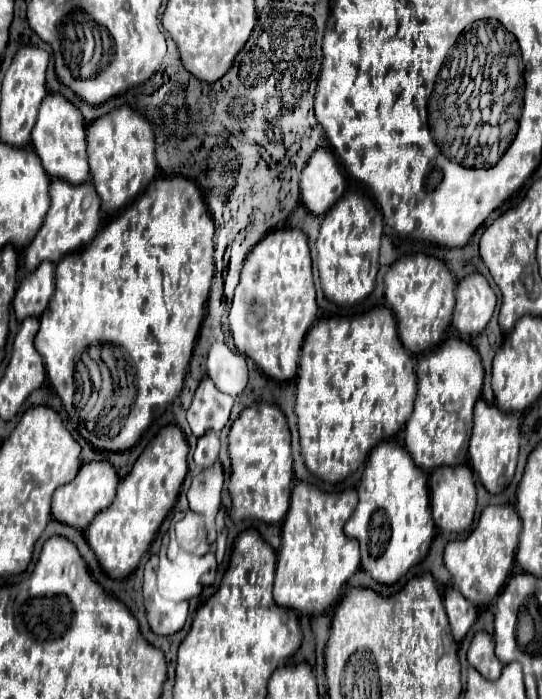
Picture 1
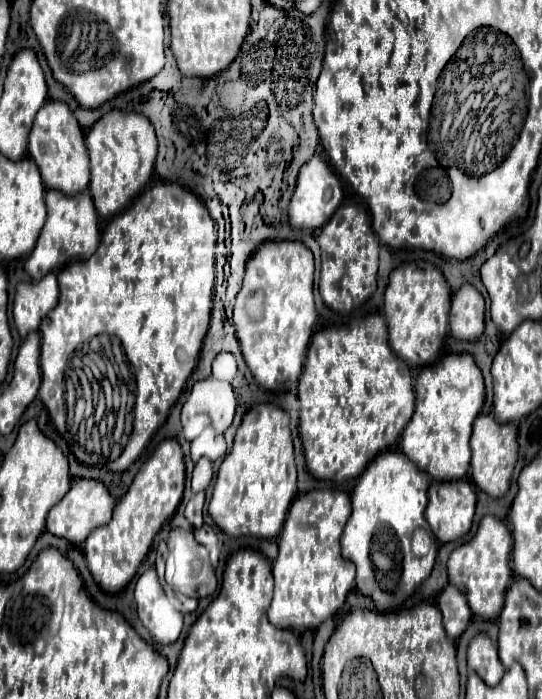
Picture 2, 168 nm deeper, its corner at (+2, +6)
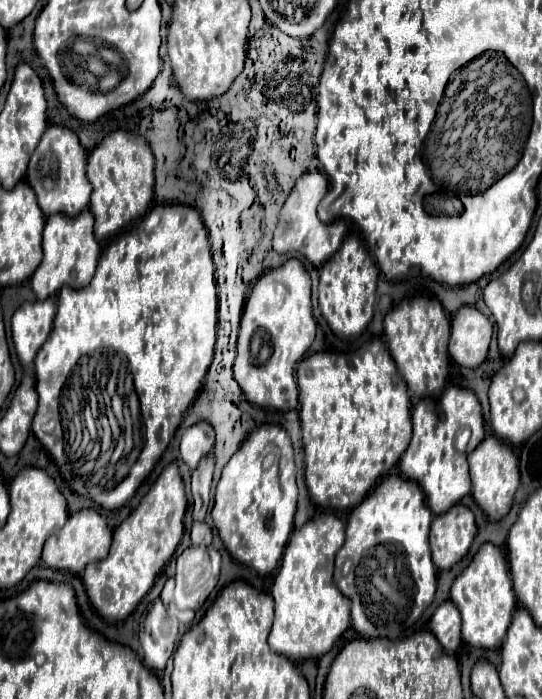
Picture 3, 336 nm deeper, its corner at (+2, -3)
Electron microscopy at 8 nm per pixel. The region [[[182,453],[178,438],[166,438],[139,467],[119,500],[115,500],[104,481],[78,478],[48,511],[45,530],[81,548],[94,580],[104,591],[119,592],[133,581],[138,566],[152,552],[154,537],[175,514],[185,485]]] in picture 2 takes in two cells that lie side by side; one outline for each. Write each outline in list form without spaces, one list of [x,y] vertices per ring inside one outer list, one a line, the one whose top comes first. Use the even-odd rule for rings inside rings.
[[[166,438],[139,467],[124,496],[115,502],[110,522],[97,526],[80,548],[96,583],[106,592],[124,590],[141,562],[150,555],[153,539],[175,514],[185,485],[185,466],[178,438]]]
[[[90,478],[73,479],[68,492],[48,511],[45,530],[80,547],[94,528],[110,522],[115,502],[104,481]]]

